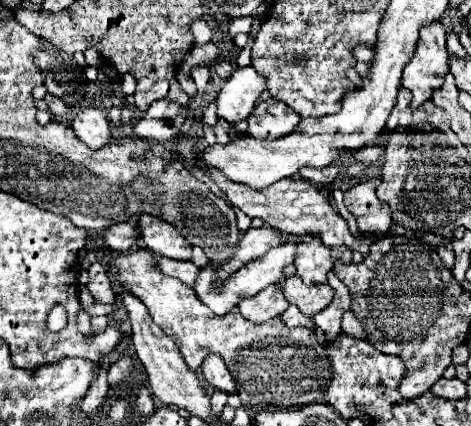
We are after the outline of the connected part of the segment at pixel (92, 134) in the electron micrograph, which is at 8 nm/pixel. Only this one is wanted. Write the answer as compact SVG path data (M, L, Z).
M84 108L72 122L72 130L76 136L92 150L102 148L110 140L110 122L106 110L100 108Z

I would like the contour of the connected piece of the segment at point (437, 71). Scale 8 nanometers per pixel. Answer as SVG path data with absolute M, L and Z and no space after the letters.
M432 22L428 26L420 28L420 38L414 50L412 60L406 64L404 74L402 74L402 86L408 88L412 92L412 108L418 108L422 102L426 102L432 94L432 90L436 90L436 86L440 86L444 82L444 76L448 74L448 54L446 54L446 30L440 22Z

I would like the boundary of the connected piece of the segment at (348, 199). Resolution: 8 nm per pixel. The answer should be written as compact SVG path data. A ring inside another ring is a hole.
M378 180L356 184L344 192L344 204L354 214L362 234L384 236L392 226L392 210L376 196Z

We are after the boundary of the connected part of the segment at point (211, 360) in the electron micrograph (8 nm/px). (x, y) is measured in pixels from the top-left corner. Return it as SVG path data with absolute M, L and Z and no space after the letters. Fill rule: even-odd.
M210 354L202 362L202 374L204 374L206 382L210 386L214 386L216 390L224 390L228 394L234 394L236 392L236 382L234 382L230 370L226 368L224 360L218 354Z

